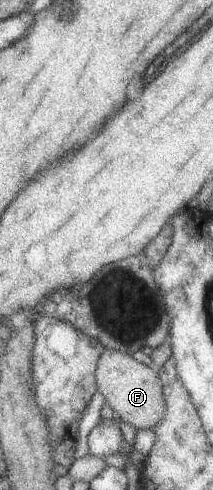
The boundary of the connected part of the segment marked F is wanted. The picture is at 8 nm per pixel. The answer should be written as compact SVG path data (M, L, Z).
M105 348L95 370L95 385L106 404L117 414L118 420L127 422L135 430L151 429L163 417L165 402L159 376L132 355Z

